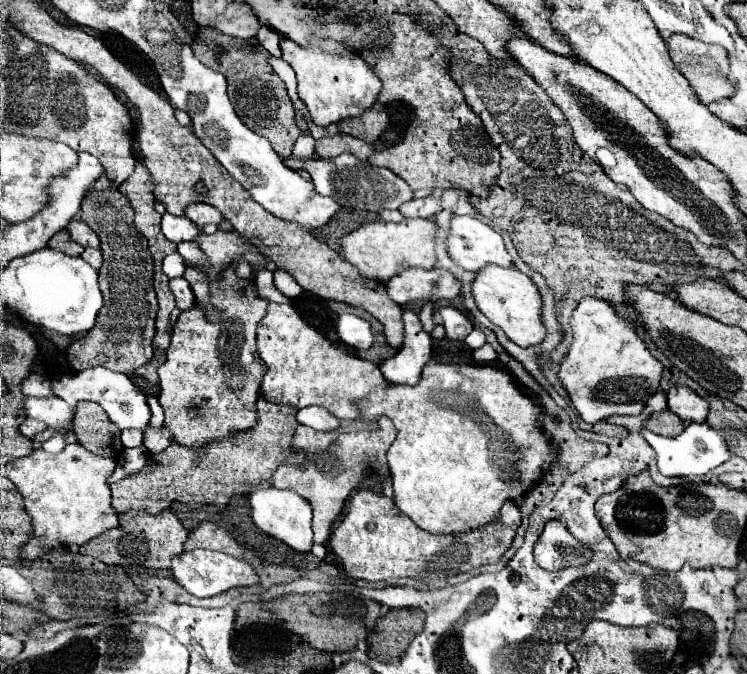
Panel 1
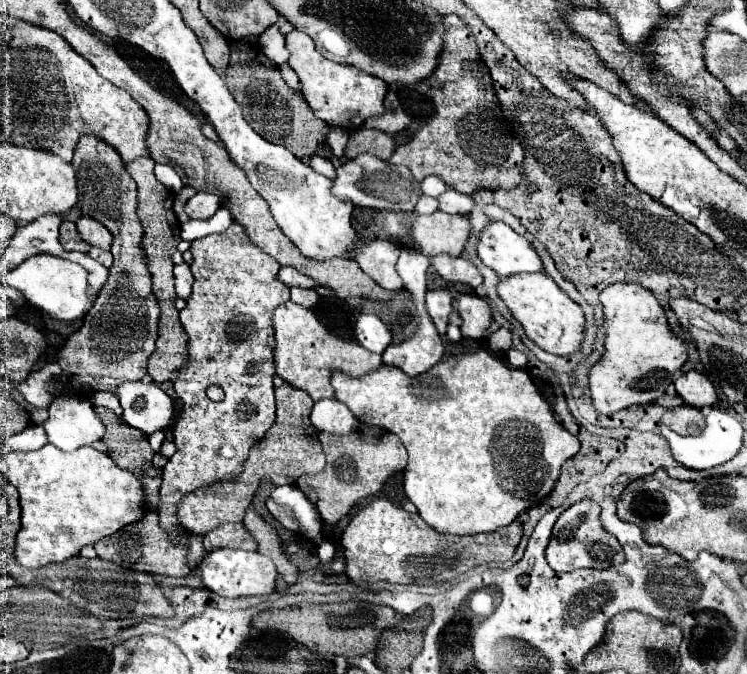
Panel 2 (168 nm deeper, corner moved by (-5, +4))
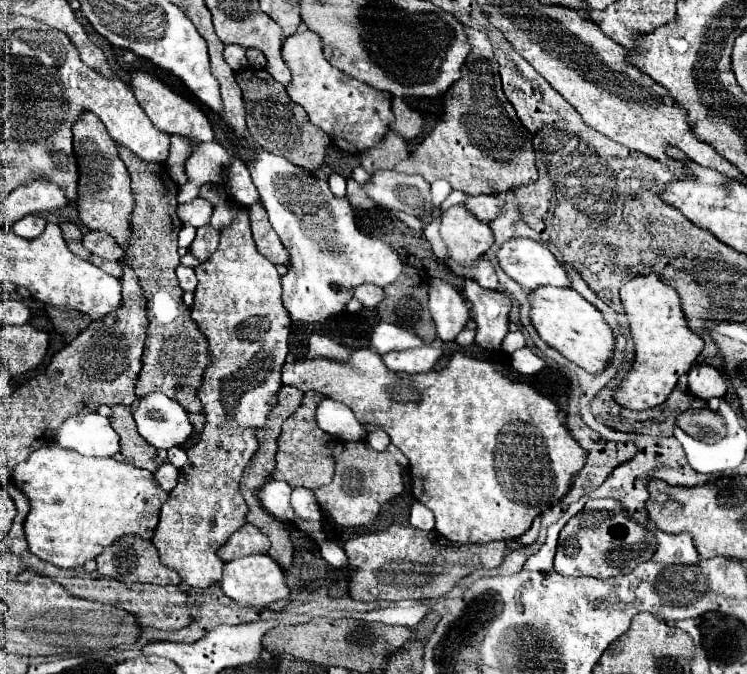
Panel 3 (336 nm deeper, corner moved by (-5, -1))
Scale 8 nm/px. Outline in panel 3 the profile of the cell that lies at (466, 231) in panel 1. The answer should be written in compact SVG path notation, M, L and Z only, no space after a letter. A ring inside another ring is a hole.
M513 237L497 251L497 261L505 275L517 281L525 291L537 289L539 285L569 287L569 277L553 253L531 239Z

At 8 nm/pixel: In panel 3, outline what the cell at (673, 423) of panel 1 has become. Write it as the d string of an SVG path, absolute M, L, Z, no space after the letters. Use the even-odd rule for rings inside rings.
M707 407L703 409L689 409L677 417L677 427L681 427L687 435L695 437L697 441L705 443L715 443L725 435L725 425L723 419L709 411Z

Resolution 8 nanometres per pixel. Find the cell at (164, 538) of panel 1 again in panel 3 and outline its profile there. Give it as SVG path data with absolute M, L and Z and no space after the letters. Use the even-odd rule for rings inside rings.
M127 535L109 545L97 559L97 571L103 577L113 577L125 583L157 583L157 585L181 585L181 577L171 567L165 567L159 559L157 547L151 539L141 539L139 535Z

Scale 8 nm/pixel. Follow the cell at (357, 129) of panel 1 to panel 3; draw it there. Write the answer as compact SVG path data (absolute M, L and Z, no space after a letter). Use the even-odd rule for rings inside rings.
M401 97L393 99L391 109L395 113L395 121L389 125L391 131L397 131L403 139L415 139L421 133L421 125L423 125L421 115L417 111L409 109Z

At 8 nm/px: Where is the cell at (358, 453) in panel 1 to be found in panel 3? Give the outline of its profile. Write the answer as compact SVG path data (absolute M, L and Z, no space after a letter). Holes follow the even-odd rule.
M355 441L355 443L337 443L333 449L335 459L335 477L329 485L315 489L317 503L325 513L333 517L337 525L343 527L363 527L369 525L381 505L395 495L399 495L404 489L403 469L409 465L407 457L395 447L389 445L385 451L375 451L367 445L367 441Z

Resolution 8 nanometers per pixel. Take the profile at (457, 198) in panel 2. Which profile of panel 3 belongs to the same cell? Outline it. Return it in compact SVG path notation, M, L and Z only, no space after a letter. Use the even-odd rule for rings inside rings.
M479 195L479 197L469 197L463 203L469 213L473 213L477 219L481 219L481 223L489 223L491 219L495 219L501 211L495 195Z

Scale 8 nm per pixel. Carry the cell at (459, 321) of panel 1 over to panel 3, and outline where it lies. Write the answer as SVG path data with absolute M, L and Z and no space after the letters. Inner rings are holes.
M465 281L465 299L471 303L473 309L473 321L477 323L475 331L475 343L497 351L501 347L503 337L507 335L509 325L509 309L511 301L499 291L489 291L477 285L475 281Z

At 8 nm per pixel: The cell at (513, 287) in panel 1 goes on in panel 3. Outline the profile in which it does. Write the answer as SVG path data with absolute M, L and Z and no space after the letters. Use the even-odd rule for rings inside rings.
M537 287L537 291L529 291L527 301L531 305L531 323L549 347L557 349L565 359L589 373L597 375L605 369L613 353L615 337L611 327L591 303L587 303L577 291L569 287Z

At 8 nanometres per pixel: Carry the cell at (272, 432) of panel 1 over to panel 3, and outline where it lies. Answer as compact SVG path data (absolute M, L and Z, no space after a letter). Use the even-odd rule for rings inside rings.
M305 391L301 399L300 406L295 413L285 419L283 429L277 437L277 455L275 455L275 469L271 473L271 477L285 481L287 485L291 485L291 489L295 487L307 487L307 489L317 489L321 485L327 485L333 479L333 437L323 433L317 423L315 423L315 410L319 401L323 399L321 393L317 391Z

